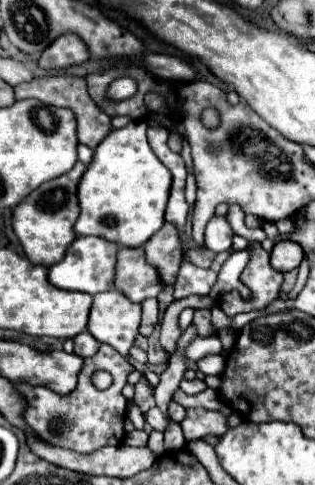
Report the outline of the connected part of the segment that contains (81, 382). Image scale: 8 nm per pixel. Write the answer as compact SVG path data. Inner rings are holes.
M102 345L94 357L88 357L84 361L84 367L78 375L78 385L68 395L58 395L52 389L46 389L40 385L26 387L26 383L16 383L18 393L26 397L28 406L24 419L42 441L71 449L76 453L92 453L98 447L104 447L108 443L118 445L124 441L126 397L122 395L122 387L126 385L126 379L130 373L132 373L132 367L126 363L126 359L116 349L110 349L110 345ZM98 369L104 369L114 377L114 385L106 391L98 391L90 381L92 373ZM52 423L56 423L56 427L52 427Z

